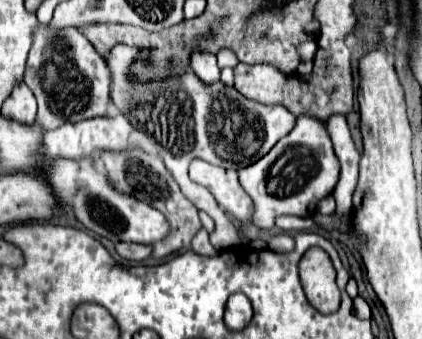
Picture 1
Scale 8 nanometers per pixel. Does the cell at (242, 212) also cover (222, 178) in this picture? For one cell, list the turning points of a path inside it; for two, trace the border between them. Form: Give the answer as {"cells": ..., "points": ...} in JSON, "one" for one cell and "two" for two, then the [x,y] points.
{"cells":"one","points":[[238,211]]}

